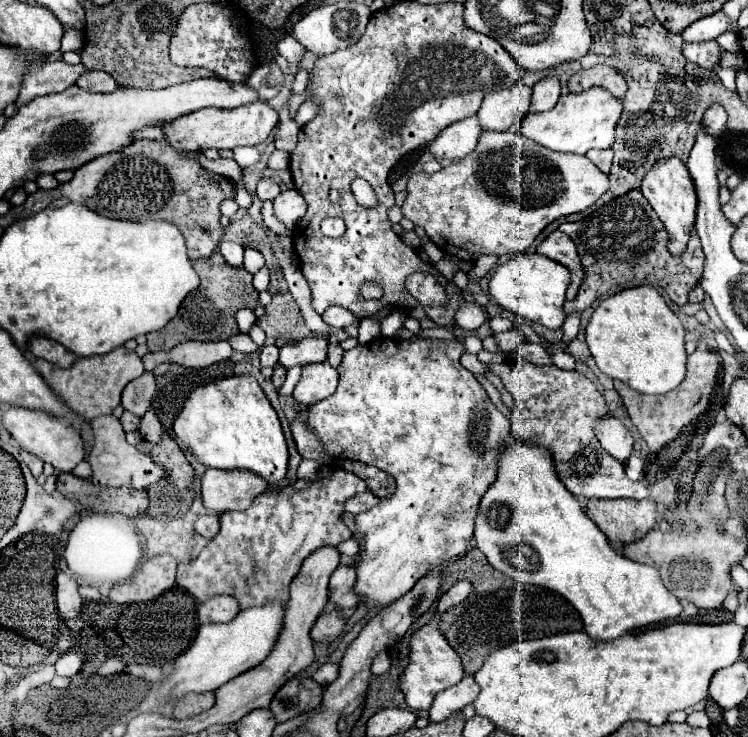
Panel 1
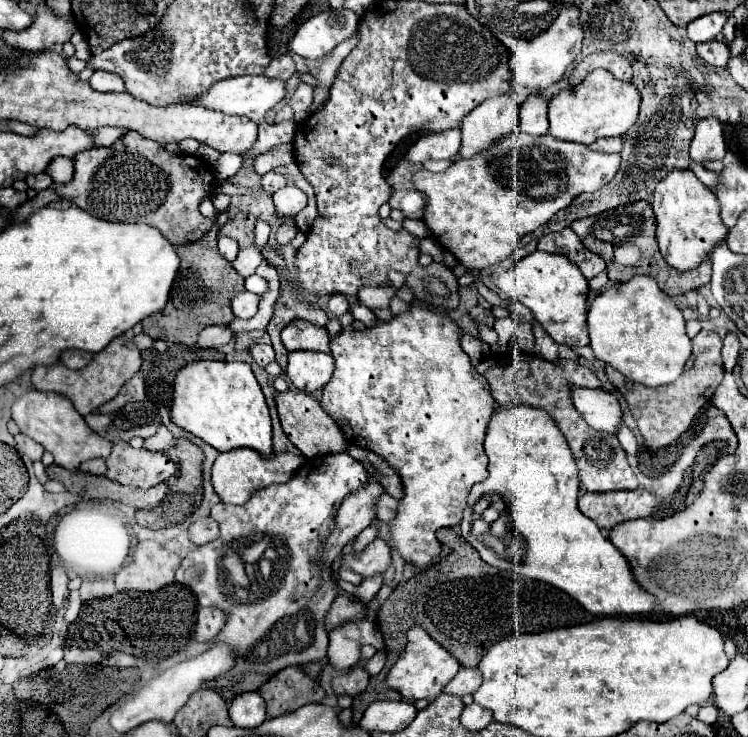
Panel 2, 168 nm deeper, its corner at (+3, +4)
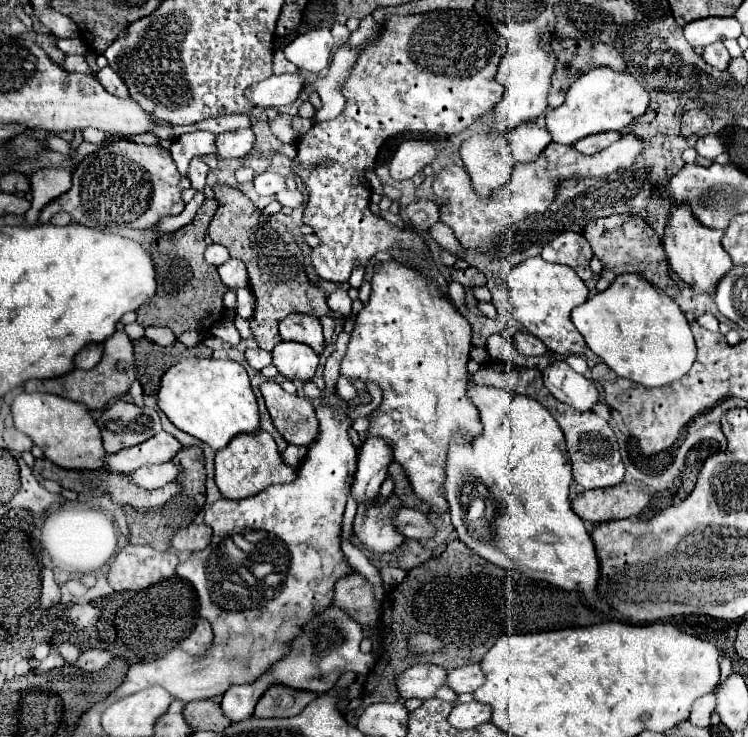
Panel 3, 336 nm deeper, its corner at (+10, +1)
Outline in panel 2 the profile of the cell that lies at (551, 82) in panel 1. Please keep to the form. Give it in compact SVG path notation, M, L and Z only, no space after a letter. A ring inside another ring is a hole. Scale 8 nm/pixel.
M529 96L525 100L519 116L519 128L529 136L545 136L549 132L547 100L543 96Z

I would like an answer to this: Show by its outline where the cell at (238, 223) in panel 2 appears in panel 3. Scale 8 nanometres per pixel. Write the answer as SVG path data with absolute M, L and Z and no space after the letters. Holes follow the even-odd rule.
M216 187L214 195L218 201L218 211L210 223L208 235L214 243L224 245L230 251L230 257L246 263L250 287L256 297L256 309L250 317L250 327L258 345L266 351L272 351L278 345L278 323L290 313L306 313L314 317L324 317L330 313L326 295L322 289L310 285L304 269L302 249L288 233L286 225L274 221L272 217L262 217L254 203L238 189Z

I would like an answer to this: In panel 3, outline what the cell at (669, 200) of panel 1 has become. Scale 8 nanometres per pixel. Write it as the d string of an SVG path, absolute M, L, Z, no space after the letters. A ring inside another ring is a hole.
M686 203L674 205L670 215L668 215L668 223L664 229L662 243L664 243L664 251L668 255L670 269L698 293L702 293L702 291L714 293L714 283L718 283L718 279L726 271L730 271L730 267L732 267L730 257L726 255L726 251L720 245L722 235L724 235L724 231L704 227L694 217L690 205L686 205Z

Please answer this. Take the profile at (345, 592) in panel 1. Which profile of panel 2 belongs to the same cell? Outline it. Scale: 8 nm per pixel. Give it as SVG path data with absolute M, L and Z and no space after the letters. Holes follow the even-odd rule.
M377 536L377 540L373 540L373 544L369 544L363 552L347 554L341 564L361 576L373 576L377 572L385 572L391 564L391 548L389 544L385 548L385 540Z

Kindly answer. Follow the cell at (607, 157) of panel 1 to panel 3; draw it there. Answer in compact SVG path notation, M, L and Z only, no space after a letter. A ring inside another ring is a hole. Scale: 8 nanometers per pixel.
M608 131L608 133L596 133L596 135L588 135L580 141L576 141L576 149L580 153L586 153L586 155L594 155L598 151L602 151L604 147L612 145L614 141L618 141L622 137L622 133L616 133L616 131Z

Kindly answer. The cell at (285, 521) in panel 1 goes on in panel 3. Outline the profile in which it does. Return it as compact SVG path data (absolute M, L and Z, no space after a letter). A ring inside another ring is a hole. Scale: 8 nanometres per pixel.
M322 401L318 407L318 419L322 427L322 435L318 437L318 443L314 447L308 447L306 459L298 467L298 477L294 483L282 485L282 487L266 487L264 491L240 499L240 501L230 501L230 499L218 499L208 511L206 511L206 525L214 529L214 537L210 547L204 551L192 553L188 561L180 563L176 569L176 575L180 579L186 579L192 583L194 591L198 593L198 603L200 603L200 615L206 617L212 623L214 631L214 641L210 649L204 655L186 655L182 649L172 649L164 657L150 661L150 663L136 663L128 669L124 683L114 691L114 695L124 697L132 695L134 691L142 691L150 685L160 685L168 689L176 699L182 701L198 701L198 699L210 699L216 695L224 695L232 685L248 685L254 683L258 677L262 677L274 663L284 659L284 655L290 653L292 641L302 635L302 629L314 621L316 613L322 613L334 595L334 585L338 579L346 577L352 573L350 565L346 563L342 551L340 551L340 527L342 527L342 515L346 507L346 499L350 493L350 481L356 473L356 457L358 451L352 445L348 437L348 413L346 407L342 409L330 409ZM250 531L264 531L264 541L268 541L268 577L260 577L256 587L250 589L250 599L246 603L230 603L228 593L224 591L222 583L218 577L214 577L208 569L210 555L220 547L220 543L236 533L250 533Z

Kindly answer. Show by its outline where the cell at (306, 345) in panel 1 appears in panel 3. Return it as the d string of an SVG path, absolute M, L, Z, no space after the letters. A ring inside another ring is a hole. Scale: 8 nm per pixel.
M292 313L280 321L280 337L282 341L296 341L312 347L318 355L324 351L322 343L322 325L312 315Z

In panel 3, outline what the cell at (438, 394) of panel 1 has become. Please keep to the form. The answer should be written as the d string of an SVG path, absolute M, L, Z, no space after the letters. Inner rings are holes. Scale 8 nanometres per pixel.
M396 261L382 263L380 271L372 279L370 301L356 315L356 325L350 335L348 349L340 361L340 375L348 381L376 383L382 391L382 401L370 415L370 425L366 437L380 437L390 443L394 461L400 463L408 475L412 491L424 503L428 503L434 513L446 513L448 501L444 497L446 481L446 457L450 449L450 439L456 429L466 431L472 439L482 433L480 411L468 399L468 353L470 353L470 323L454 309L454 305L440 295L440 291L428 283L420 273L410 267L402 267Z

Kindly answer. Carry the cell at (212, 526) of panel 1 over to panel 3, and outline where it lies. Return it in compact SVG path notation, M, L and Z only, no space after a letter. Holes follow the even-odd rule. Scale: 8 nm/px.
M190 525L172 537L172 547L176 551L200 551L210 543L210 539L212 529L208 525Z

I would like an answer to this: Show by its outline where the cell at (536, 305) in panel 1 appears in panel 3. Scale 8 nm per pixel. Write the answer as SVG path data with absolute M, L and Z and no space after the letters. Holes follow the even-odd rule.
M530 257L516 265L510 271L510 277L506 279L508 297L512 301L512 315L514 319L532 335L536 335L548 351L560 353L560 355L582 355L595 363L602 360L596 356L586 345L578 329L570 321L570 313L574 307L582 305L588 299L588 287L570 267L548 263L542 257Z

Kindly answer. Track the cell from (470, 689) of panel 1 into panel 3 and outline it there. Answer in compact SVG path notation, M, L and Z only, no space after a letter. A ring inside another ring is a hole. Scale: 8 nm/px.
M464 665L448 673L448 685L454 693L472 693L484 683L484 673L480 665Z

